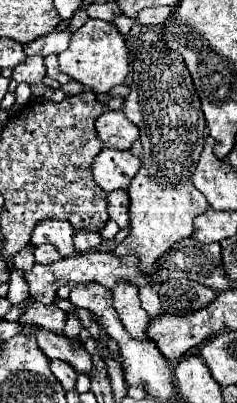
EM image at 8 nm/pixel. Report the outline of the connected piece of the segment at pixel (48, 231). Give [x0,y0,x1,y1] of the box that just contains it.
[31,219,75,257]

